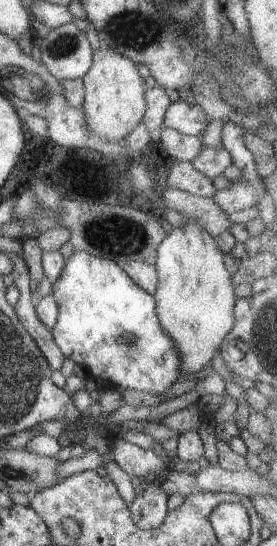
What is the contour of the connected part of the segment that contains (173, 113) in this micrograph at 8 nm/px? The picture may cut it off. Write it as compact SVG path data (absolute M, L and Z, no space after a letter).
M184 99L172 102L164 114L164 126L177 132L201 138L209 126L209 116L198 105L187 103Z

